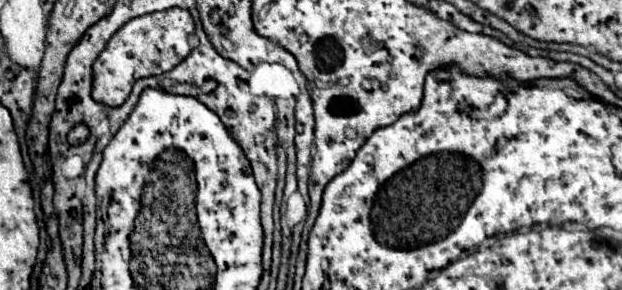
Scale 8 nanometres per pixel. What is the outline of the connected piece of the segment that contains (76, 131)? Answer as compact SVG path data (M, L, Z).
M77 124L77 126L69 132L67 142L69 142L71 146L75 146L75 144L83 144L83 142L87 140L87 136L89 136L89 128L87 128L85 124Z

